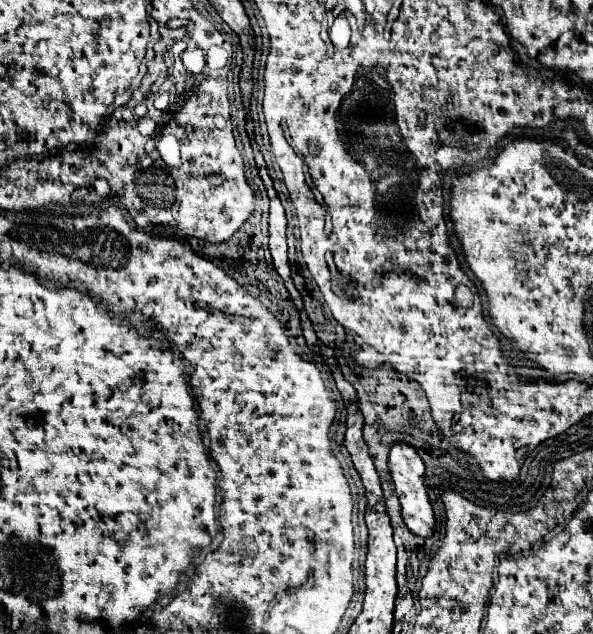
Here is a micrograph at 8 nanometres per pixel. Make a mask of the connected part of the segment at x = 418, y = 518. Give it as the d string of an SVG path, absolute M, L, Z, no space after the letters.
M395 442L391 446L391 452L389 452L389 472L391 472L395 492L399 496L401 508L403 508L403 520L405 520L407 528L417 536L431 536L435 520L433 520L433 508L431 508L431 502L429 502L427 490L425 490L425 484L423 484L425 464L419 458L419 454L415 452L415 448L405 444L405 442Z

